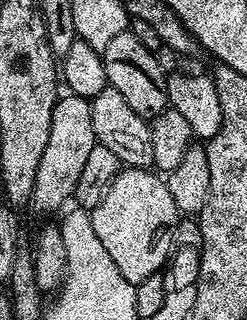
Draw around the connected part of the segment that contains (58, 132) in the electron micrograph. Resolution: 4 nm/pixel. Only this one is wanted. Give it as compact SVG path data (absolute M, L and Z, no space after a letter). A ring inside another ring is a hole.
M70 93L58 97L51 116L51 136L47 136L47 148L43 148L43 157L39 160L39 172L35 172L31 206L41 214L49 214L73 198L75 184L79 184L79 176L87 165L91 148L98 145L95 124L91 124L89 103L90 99Z

